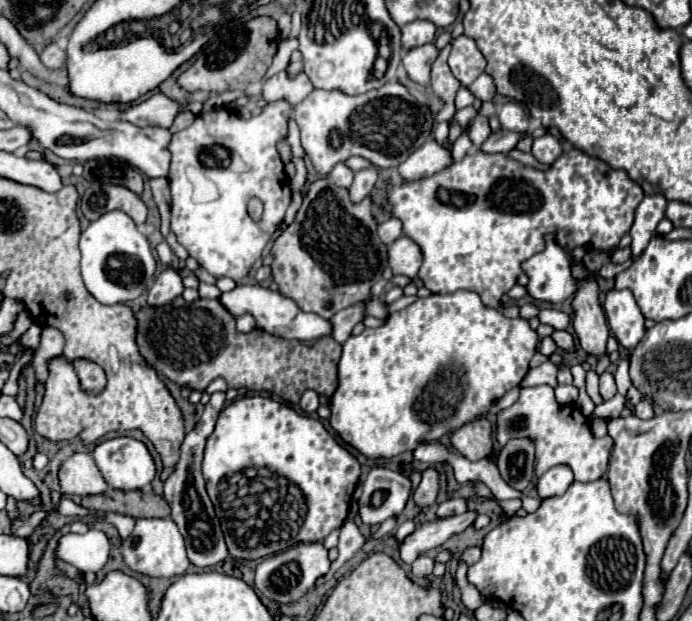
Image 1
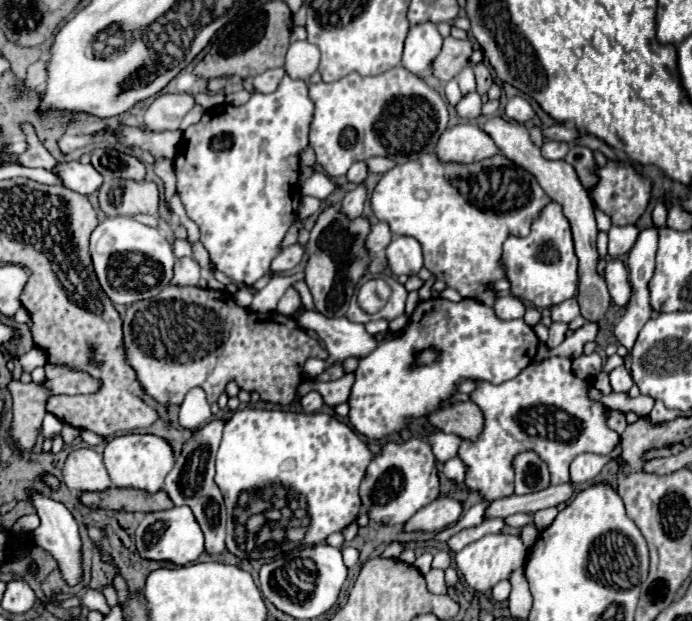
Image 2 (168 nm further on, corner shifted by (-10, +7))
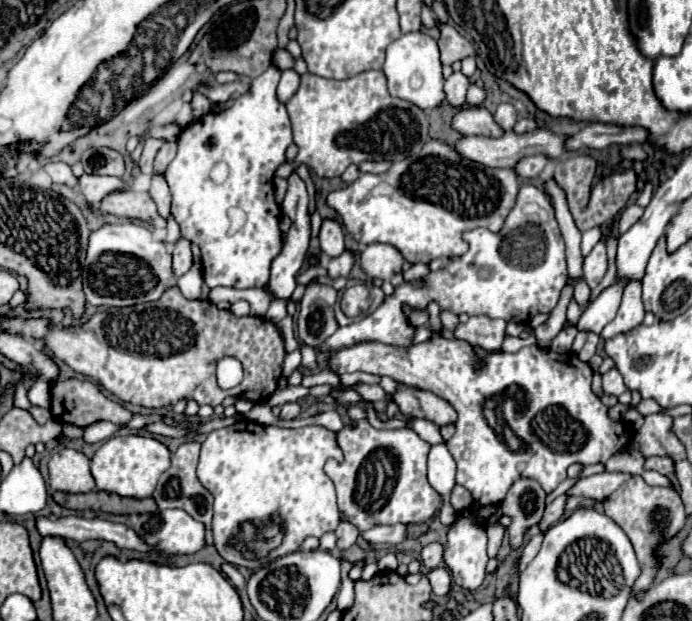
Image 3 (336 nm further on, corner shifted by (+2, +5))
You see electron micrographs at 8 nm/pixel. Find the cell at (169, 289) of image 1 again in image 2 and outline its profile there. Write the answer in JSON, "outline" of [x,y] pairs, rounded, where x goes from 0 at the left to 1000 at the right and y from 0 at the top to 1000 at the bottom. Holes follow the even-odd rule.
{"outline":[[[275,412],[272,415],[260,415],[260,419],[254,419],[254,428],[251,428],[249,457],[283,461],[286,451],[289,451],[289,444],[292,444],[292,432],[286,428],[283,419],[277,419]]]}

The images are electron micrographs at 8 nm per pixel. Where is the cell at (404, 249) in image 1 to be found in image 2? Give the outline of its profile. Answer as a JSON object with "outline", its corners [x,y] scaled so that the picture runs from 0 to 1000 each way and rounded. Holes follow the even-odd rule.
{"outline":[[[572,380],[558,399],[561,428],[569,444],[598,444],[610,432],[610,399],[592,380]]]}

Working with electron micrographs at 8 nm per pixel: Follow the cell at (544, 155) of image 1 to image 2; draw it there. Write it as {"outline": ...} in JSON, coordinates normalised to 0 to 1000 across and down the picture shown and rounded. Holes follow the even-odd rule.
{"outline":[[[792,225],[792,229],[786,229],[786,235],[783,235],[783,251],[786,251],[789,258],[815,258],[818,245],[821,245],[821,232],[815,232],[815,229]]]}

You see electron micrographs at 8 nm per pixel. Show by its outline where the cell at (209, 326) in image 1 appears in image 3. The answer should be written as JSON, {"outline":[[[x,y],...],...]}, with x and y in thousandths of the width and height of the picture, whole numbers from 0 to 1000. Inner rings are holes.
{"outline":[[[257,461],[243,464],[225,486],[211,486],[188,496],[145,496],[121,525],[110,528],[87,528],[69,522],[66,515],[32,512],[3,515],[3,528],[17,538],[35,541],[38,548],[66,548],[66,560],[72,560],[81,576],[95,583],[113,602],[142,612],[156,631],[171,638],[176,647],[223,660],[254,651],[260,644],[283,644],[289,654],[315,654],[327,638],[382,647],[402,625],[408,586],[413,576],[410,544],[393,515],[376,509],[341,509],[332,499],[312,496],[303,483],[272,483],[263,477]],[[329,573],[344,576],[350,583],[353,612],[332,628],[321,628],[312,615],[312,586],[315,580]]]}

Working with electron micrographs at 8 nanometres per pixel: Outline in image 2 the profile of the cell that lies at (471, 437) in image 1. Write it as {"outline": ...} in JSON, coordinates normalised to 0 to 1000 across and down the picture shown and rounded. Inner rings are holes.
{"outline":[[[650,647],[618,667],[616,676],[639,696],[656,696],[665,705],[676,709],[688,705],[694,699],[694,689],[699,686],[694,657],[688,657],[688,651],[682,647]]]}

